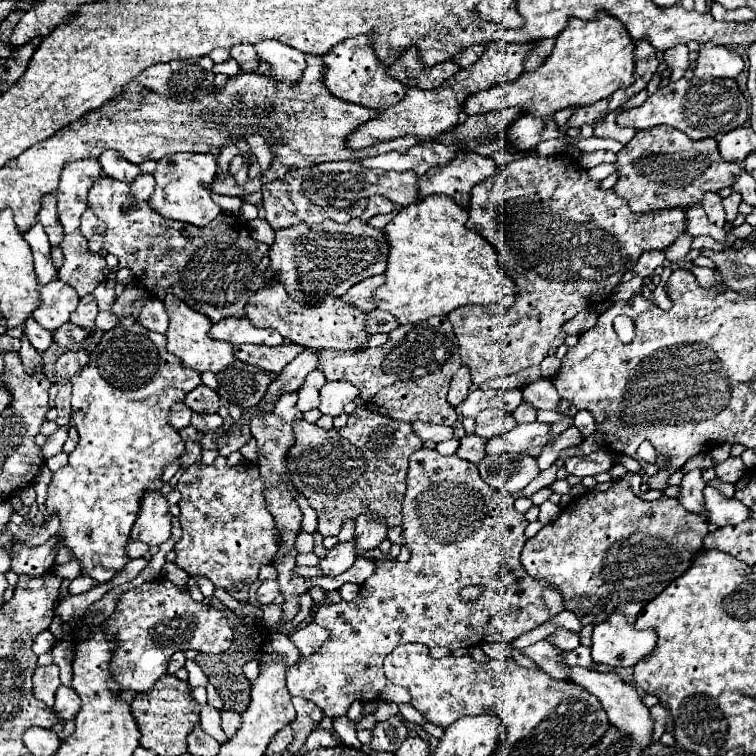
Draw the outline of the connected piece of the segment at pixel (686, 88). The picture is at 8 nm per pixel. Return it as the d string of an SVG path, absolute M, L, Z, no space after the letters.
M680 78L678 82L670 82L666 86L660 86L642 106L622 110L616 118L620 126L628 126L634 130L652 128L656 124L664 124L676 130L682 130L688 138L716 138L718 134L726 134L728 130L734 130L742 126L748 120L748 100L738 90L738 84L730 78L714 78L714 80L686 80Z

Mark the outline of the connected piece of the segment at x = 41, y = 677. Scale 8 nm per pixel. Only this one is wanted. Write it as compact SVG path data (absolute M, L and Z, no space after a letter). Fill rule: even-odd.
M56 664L38 666L34 672L34 696L46 706L54 706L54 696L60 686L60 670Z

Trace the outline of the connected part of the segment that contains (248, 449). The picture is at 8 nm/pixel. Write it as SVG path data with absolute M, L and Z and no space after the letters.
M250 438L244 446L242 446L242 456L246 458L246 460L250 460L250 462L258 462L258 446L256 446L256 440L254 438Z

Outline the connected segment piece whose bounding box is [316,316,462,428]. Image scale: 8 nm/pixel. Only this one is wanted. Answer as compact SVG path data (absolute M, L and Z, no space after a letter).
M432 316L420 324L398 326L390 332L390 340L380 348L366 348L360 352L316 350L318 370L326 380L346 380L354 384L360 394L360 404L372 412L380 412L400 422L434 422L456 426L458 414L446 400L448 384L462 364L458 354L458 340L446 316Z

